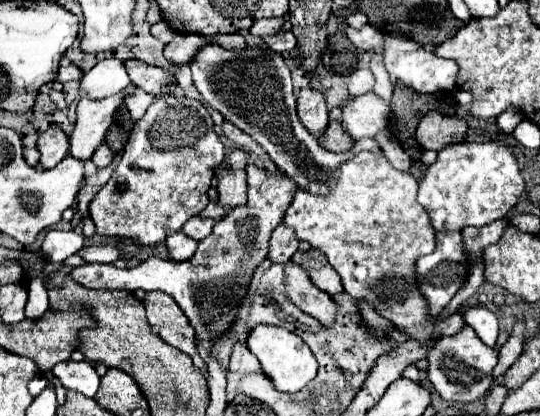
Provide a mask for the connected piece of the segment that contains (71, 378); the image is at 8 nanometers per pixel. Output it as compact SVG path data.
M61 361L57 363L51 373L61 381L61 385L65 389L71 391L79 391L87 397L95 397L97 389L99 389L99 375L95 373L93 365L89 361Z

